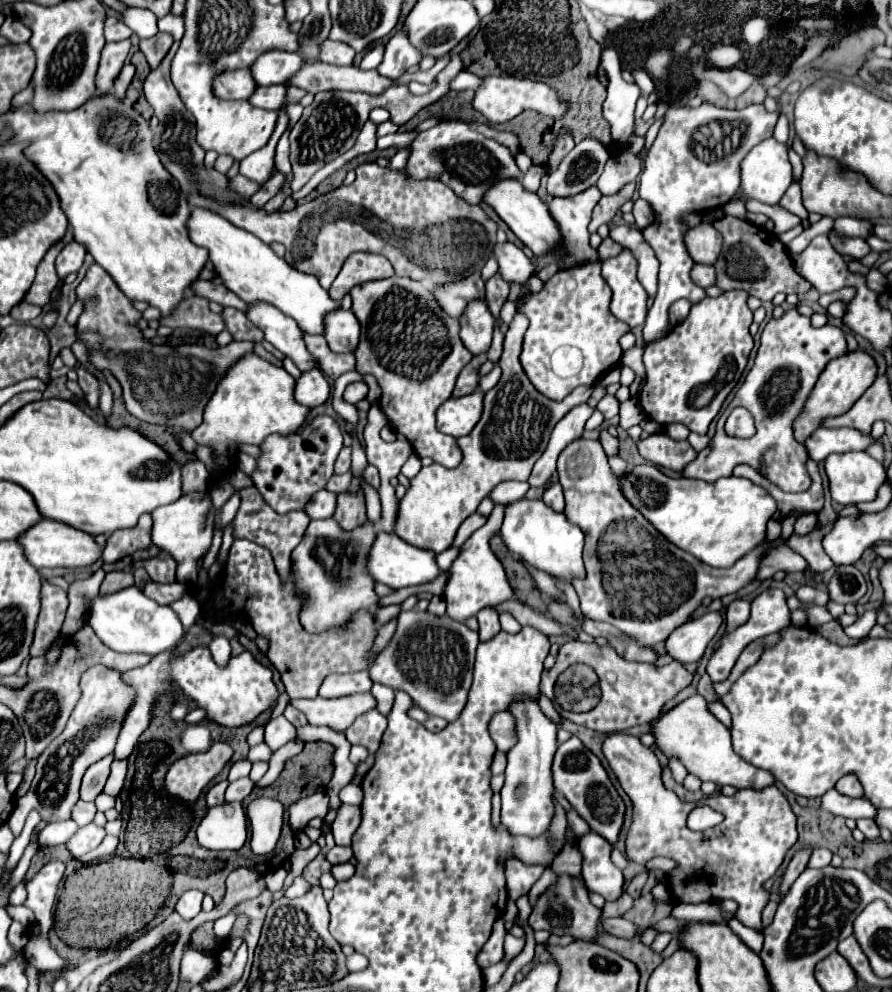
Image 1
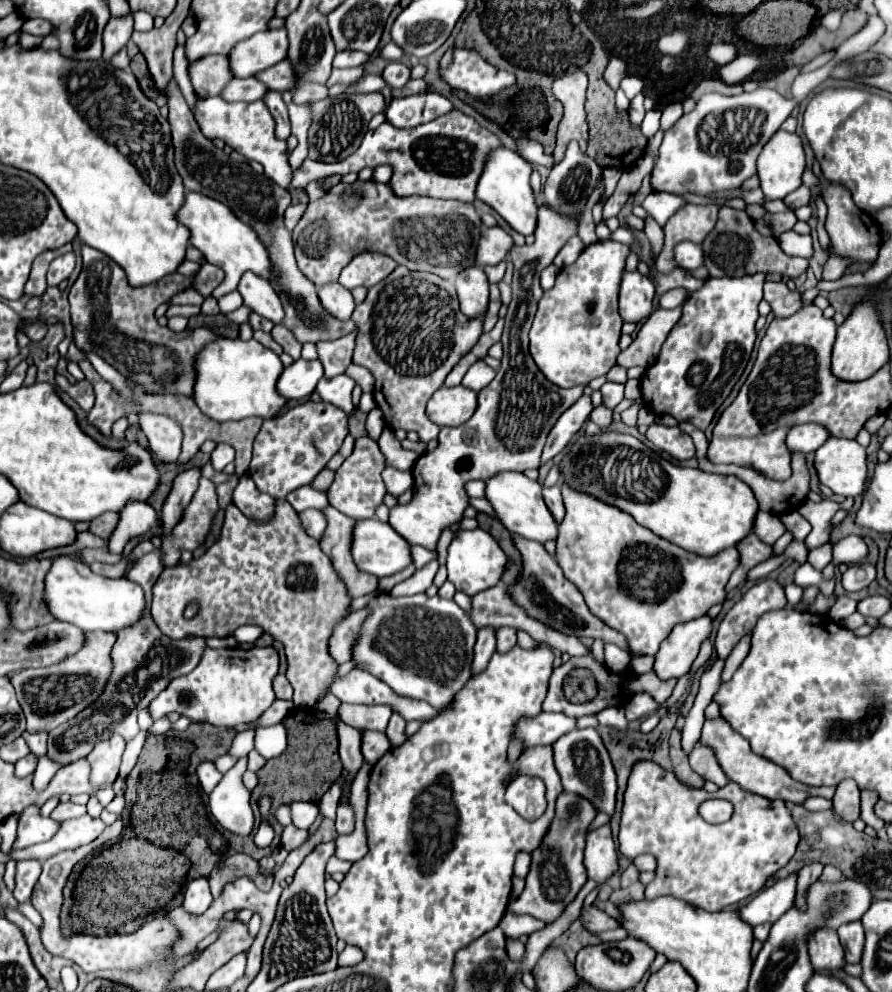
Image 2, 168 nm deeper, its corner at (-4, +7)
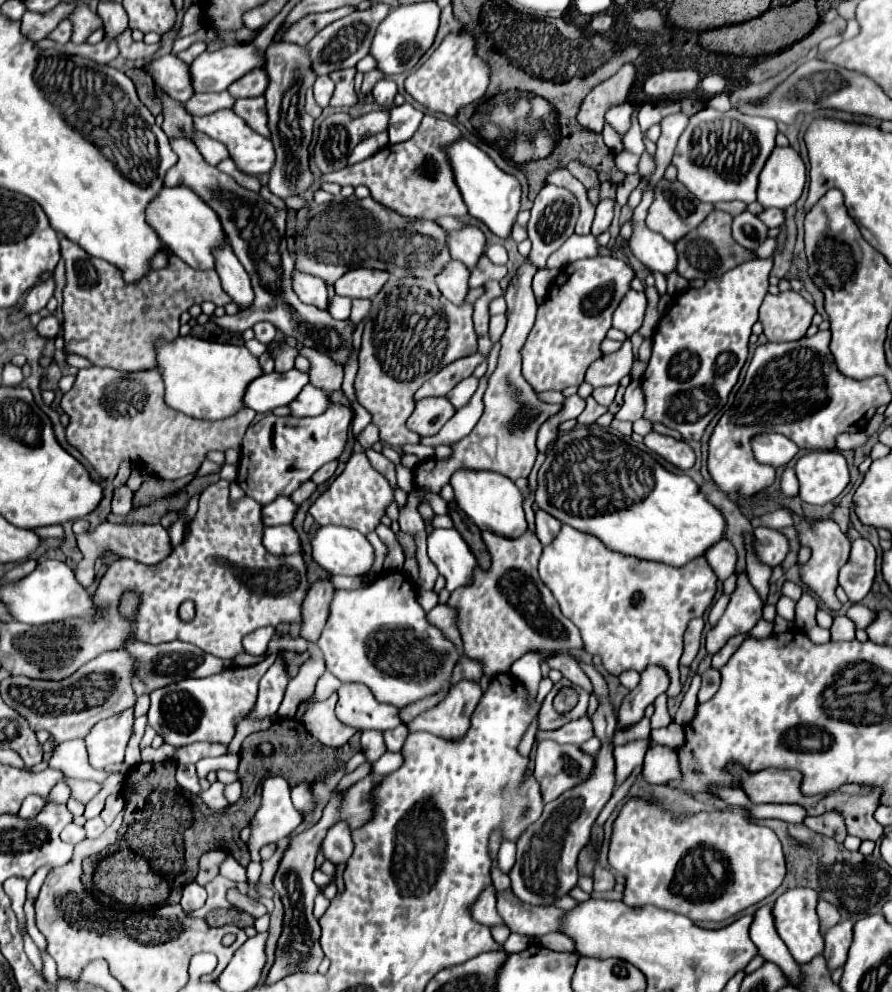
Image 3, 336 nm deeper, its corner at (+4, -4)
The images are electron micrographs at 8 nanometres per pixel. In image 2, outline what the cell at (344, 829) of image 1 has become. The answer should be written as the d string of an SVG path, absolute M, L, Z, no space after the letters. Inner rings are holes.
M340 805L338 807L338 817L336 817L336 831L340 835L346 835L346 833L352 833L354 831L354 809L350 805Z

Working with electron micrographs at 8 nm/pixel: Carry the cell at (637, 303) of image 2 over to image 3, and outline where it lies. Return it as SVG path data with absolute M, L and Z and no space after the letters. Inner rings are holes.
M630 290L624 296L624 300L620 302L620 306L616 308L612 326L622 330L630 338L642 326L644 310L646 310L646 296L644 296L644 292Z

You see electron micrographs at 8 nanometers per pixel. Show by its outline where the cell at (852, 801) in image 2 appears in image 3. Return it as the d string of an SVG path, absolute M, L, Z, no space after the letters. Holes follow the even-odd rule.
M828 812L822 816L814 816L814 818L804 818L804 824L818 834L834 838L836 842L844 842L844 838L846 838L844 820L836 812Z

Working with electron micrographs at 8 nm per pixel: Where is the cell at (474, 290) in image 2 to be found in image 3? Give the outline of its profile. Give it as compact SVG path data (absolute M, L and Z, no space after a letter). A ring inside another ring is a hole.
M450 260L440 270L440 274L436 274L434 280L442 296L446 296L454 304L462 304L464 296L468 294L468 278L470 278L470 270L462 262Z

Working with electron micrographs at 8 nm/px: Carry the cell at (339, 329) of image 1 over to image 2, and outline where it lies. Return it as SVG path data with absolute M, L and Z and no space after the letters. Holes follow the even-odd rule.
M330 283L318 289L318 297L322 307L336 319L348 321L352 317L352 311L356 307L354 297L348 289L344 289L340 283Z

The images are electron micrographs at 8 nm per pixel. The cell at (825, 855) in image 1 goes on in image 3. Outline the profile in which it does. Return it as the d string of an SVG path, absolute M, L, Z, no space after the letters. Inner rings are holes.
M792 888L784 892L772 906L774 914L774 926L778 930L778 936L784 940L788 946L790 954L794 956L796 962L806 964L814 956L824 952L824 938L820 934L820 924L818 924L818 914L816 914L816 904L818 904L818 894L810 888Z

